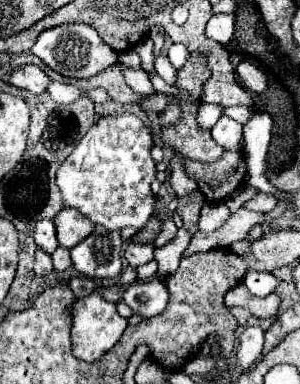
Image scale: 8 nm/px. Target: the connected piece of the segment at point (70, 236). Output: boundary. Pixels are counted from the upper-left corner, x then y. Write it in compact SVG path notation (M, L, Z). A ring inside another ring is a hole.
M64 208L54 218L54 222L56 222L58 244L64 248L74 248L78 242L88 238L88 234L94 230L94 224L76 208Z

